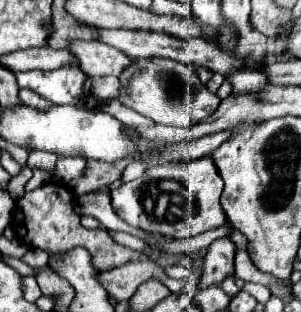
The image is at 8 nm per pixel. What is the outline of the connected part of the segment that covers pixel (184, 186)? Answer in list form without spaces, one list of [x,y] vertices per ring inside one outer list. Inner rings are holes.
[[[211,157],[193,161],[171,161],[165,165],[149,167],[139,179],[113,189],[111,205],[113,211],[133,227],[183,239],[205,233],[209,229],[217,229],[227,223],[227,215],[223,215],[219,203],[221,191],[223,179],[219,177],[219,171]]]

